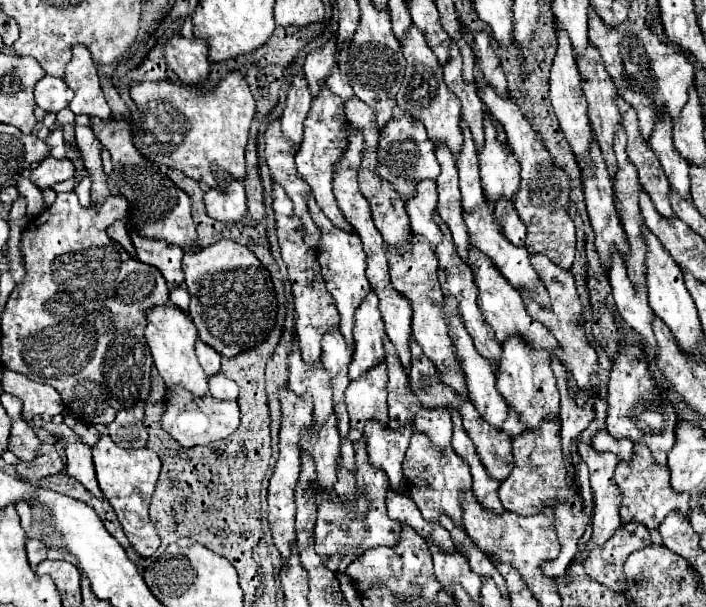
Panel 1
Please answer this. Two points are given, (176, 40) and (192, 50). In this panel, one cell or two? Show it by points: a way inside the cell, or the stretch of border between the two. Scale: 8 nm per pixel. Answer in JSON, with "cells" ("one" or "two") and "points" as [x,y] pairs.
{"cells":"one","points":[[183,48]]}

